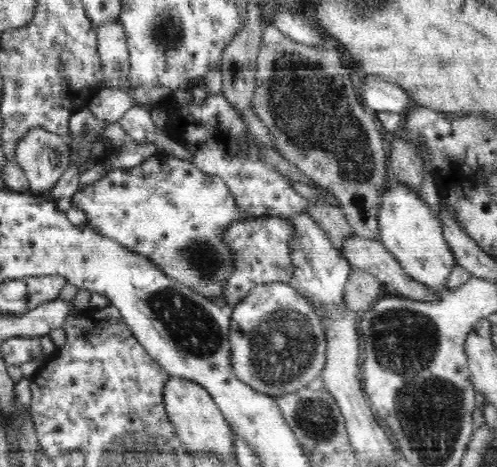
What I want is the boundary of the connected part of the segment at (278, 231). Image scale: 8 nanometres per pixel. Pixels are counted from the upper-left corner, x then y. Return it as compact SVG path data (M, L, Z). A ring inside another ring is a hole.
M256 216L254 221L236 222L226 231L226 243L238 256L238 265L227 282L226 305L234 307L253 287L267 283L293 283L289 245L293 228L280 216Z

